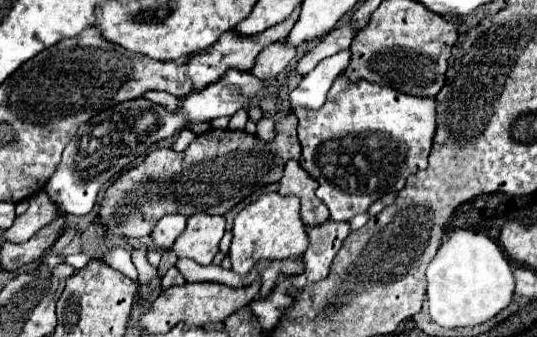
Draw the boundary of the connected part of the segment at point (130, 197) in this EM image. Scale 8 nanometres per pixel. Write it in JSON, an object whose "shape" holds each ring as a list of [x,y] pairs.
{"shape":[[[293,113],[275,123],[275,137],[263,141],[257,135],[229,129],[209,129],[195,137],[183,151],[155,149],[145,161],[119,175],[105,191],[99,217],[105,229],[115,237],[145,237],[157,221],[171,213],[185,217],[193,213],[225,215],[251,193],[277,183],[283,177],[285,163],[299,159],[301,145],[297,136],[297,117]]]}

